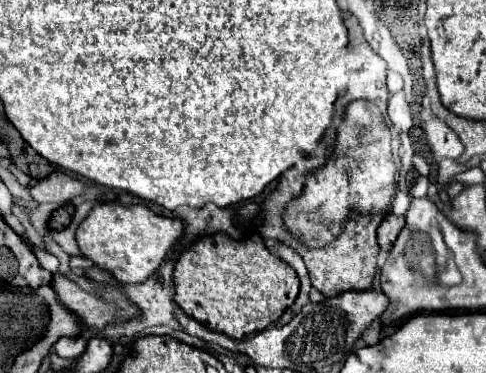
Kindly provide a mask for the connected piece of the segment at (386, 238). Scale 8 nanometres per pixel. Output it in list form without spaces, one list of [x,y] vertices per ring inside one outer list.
[[[387,213],[383,223],[377,229],[377,239],[379,239],[379,247],[383,251],[389,251],[399,235],[399,231],[405,225],[405,217],[403,215],[395,215],[395,213]]]

